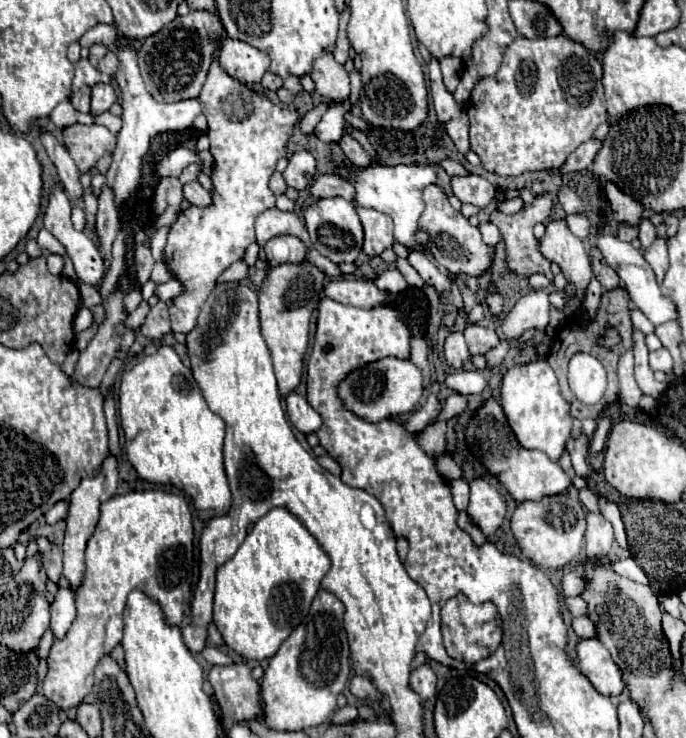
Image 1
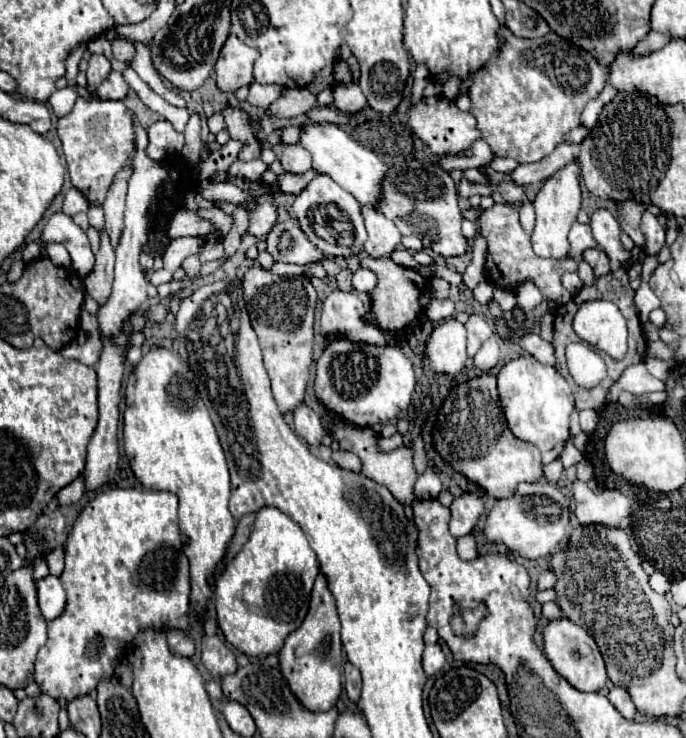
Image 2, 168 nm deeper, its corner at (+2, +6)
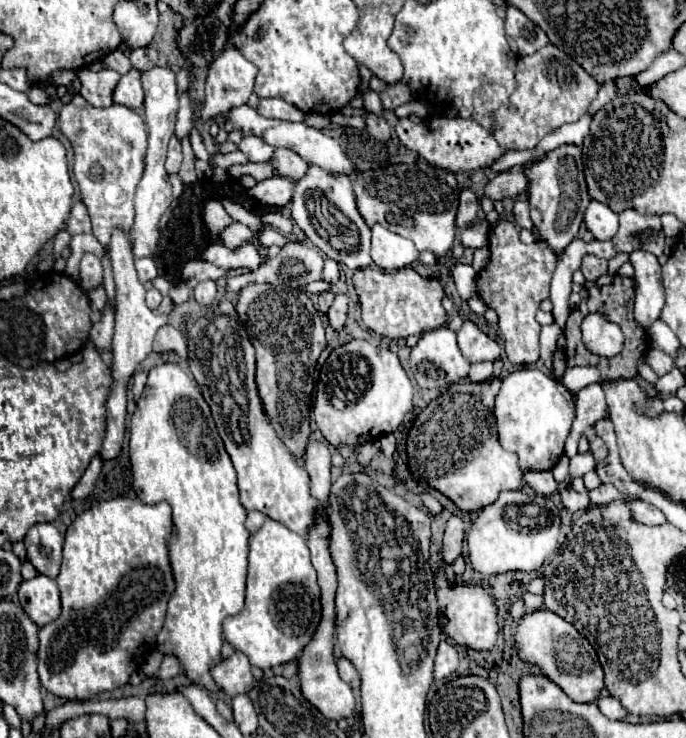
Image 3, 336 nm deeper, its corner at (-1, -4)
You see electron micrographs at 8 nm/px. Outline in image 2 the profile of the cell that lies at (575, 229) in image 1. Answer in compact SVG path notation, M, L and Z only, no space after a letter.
M576 222L572 226L572 230L568 234L568 242L570 242L570 256L568 258L572 258L572 260L580 260L580 256L586 248L598 246L596 240L592 238L592 234L590 234L590 226L580 224L580 222Z

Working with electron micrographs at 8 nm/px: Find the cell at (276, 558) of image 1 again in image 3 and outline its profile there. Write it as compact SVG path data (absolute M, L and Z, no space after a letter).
M271 518L249 540L249 574L245 608L223 620L227 642L261 670L283 666L299 656L321 620L319 586L309 560L307 540Z

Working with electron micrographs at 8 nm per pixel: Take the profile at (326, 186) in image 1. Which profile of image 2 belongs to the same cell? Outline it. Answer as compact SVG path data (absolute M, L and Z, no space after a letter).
M310 170L306 174L290 174L290 172L282 172L278 176L278 188L284 192L284 194L300 194L306 184L316 176L316 170Z

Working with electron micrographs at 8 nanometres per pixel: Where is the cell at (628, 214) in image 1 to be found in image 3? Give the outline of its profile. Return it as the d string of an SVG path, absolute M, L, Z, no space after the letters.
M635 250L631 254L631 264L635 268L635 320L649 328L653 320L659 318L665 306L665 290L661 284L661 266L657 258L645 250Z

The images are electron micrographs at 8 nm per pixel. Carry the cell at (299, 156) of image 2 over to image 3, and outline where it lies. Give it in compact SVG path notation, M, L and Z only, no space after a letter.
M277 148L275 156L271 158L271 164L279 176L287 176L291 180L301 180L309 170L309 164L299 154L285 148Z

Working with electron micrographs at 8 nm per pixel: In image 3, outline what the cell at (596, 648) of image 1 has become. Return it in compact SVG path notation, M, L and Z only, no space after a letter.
M539 610L527 614L515 634L515 646L519 650L519 658L535 664L549 680L553 680L573 702L595 702L599 692L603 690L603 668L599 664L597 652L593 646L561 616Z

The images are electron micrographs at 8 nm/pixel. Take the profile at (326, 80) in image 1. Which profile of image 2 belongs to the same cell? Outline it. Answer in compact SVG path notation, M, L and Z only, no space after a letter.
M340 84L334 88L334 106L342 112L360 112L368 106L366 96L362 94L360 86L354 84Z

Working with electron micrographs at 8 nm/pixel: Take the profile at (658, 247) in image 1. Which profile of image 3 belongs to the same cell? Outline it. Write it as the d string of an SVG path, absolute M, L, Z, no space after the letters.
M623 210L619 214L619 232L613 236L613 244L619 252L647 250L653 256L663 254L665 234L661 230L659 216L645 216L635 210Z

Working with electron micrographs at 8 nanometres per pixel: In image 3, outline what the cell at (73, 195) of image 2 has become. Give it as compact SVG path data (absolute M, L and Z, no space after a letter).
M61 230L57 236L55 236L55 244L53 244L53 252L55 256L59 258L61 256L61 250L69 246L69 240L71 240L71 234L67 230Z

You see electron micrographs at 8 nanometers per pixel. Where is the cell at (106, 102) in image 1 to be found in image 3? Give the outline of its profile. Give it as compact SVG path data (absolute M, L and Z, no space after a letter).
M129 70L125 76L121 76L121 80L113 92L113 102L133 108L133 110L143 106L143 88L139 82L137 70Z

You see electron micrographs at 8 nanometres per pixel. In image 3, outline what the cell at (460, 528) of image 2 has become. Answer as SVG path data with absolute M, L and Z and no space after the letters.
M451 516L447 520L445 538L443 538L443 562L453 564L453 560L463 552L463 540L465 540L465 524L459 516Z

